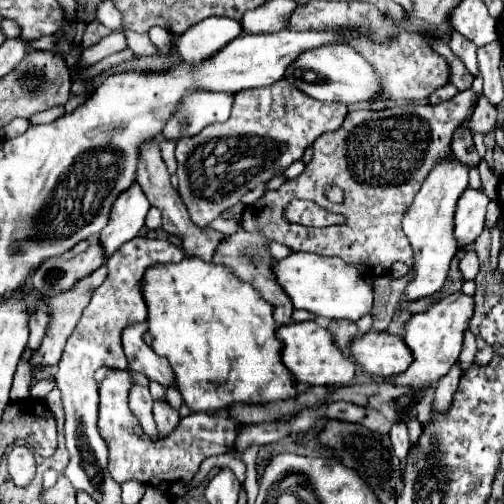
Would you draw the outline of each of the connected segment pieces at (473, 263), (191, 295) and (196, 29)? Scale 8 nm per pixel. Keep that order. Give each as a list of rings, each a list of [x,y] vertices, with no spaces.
[[[470,248],[468,254],[460,260],[460,270],[462,270],[462,276],[464,280],[474,280],[476,274],[478,274],[478,258],[474,254],[474,250]]]
[[[184,258],[178,264],[156,264],[144,272],[144,278],[140,280],[140,290],[142,290],[142,296],[144,296],[146,306],[148,306],[148,320],[146,320],[148,330],[144,334],[144,340],[154,348],[156,354],[166,356],[166,360],[170,362],[170,366],[176,374],[178,390],[180,390],[184,402],[190,406],[192,412],[214,412],[220,408],[228,408],[234,402],[264,404],[264,402],[278,402],[278,400],[288,400],[288,398],[296,396],[294,380],[280,360],[280,342],[276,338],[276,322],[272,318],[272,306],[252,286],[240,282],[236,278],[236,274],[232,274],[232,270],[228,270],[228,266],[216,266],[214,262],[200,262],[200,258]]]
[[[208,16],[180,36],[176,50],[180,52],[184,62],[196,62],[212,56],[240,34],[240,22],[224,16]]]

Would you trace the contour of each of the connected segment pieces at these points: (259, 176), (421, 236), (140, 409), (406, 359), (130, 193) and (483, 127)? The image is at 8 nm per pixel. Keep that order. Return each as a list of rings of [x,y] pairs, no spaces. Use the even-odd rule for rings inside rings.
[[[286,80],[274,82],[266,88],[252,88],[242,90],[234,96],[232,114],[222,124],[212,124],[204,128],[200,134],[192,138],[180,138],[176,144],[176,160],[178,160],[178,186],[180,186],[180,198],[188,208],[188,214],[192,216],[192,222],[196,226],[204,228],[214,218],[218,218],[226,208],[240,202],[240,194],[254,190],[260,184],[266,184],[274,174],[284,172],[294,160],[300,160],[304,150],[322,134],[328,130],[336,130],[340,122],[346,116],[346,104],[340,102],[320,102],[316,98],[306,96],[298,88],[290,86]]]
[[[452,152],[442,158],[426,176],[414,204],[402,220],[402,228],[414,248],[414,280],[408,284],[404,298],[418,300],[438,292],[448,276],[450,260],[456,254],[456,238],[452,238],[454,210],[460,194],[468,188],[468,166],[460,162]]]
[[[132,384],[130,390],[130,410],[136,414],[136,418],[140,420],[144,432],[150,438],[156,438],[156,422],[154,422],[154,414],[152,414],[152,394],[148,390],[148,386],[142,384]]]
[[[370,330],[352,338],[350,350],[354,360],[372,376],[384,378],[400,374],[412,364],[412,352],[408,352],[406,342],[400,336],[388,332]]]
[[[136,182],[116,198],[108,226],[100,232],[100,244],[106,258],[112,256],[124,242],[142,232],[148,208],[150,202],[144,198],[144,192]]]
[[[482,94],[476,104],[476,110],[472,114],[470,130],[478,130],[480,134],[492,130],[496,126],[496,116],[498,116],[498,108],[492,106],[492,102],[488,102],[488,98],[484,98],[484,94]]]

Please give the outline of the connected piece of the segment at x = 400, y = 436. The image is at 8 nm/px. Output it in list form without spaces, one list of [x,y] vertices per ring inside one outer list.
[[[396,422],[390,428],[390,440],[392,440],[392,450],[394,454],[404,460],[408,450],[410,450],[410,436],[408,436],[408,428],[404,426],[404,422]]]

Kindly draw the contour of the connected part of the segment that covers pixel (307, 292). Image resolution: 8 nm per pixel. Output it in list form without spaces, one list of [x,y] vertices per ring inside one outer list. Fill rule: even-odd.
[[[292,252],[290,256],[276,260],[272,270],[276,282],[288,294],[294,308],[308,310],[314,316],[360,320],[364,314],[372,310],[372,282],[362,278],[354,266],[348,266],[340,258]]]

